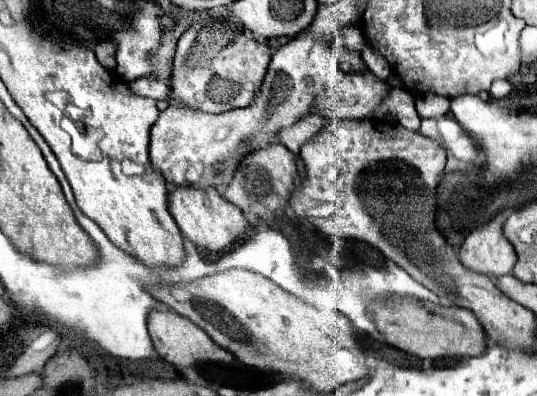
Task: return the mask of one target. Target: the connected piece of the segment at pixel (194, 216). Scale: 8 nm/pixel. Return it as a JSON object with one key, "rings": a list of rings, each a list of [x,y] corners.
{"rings":[[[175,186],[173,192],[169,192],[169,212],[175,218],[179,230],[197,246],[207,248],[211,252],[219,252],[227,246],[231,246],[233,242],[245,238],[245,234],[249,234],[251,226],[247,224],[247,220],[243,218],[243,212],[227,202],[217,188],[207,188],[207,190],[199,190],[199,188],[187,188],[187,186]]]}

